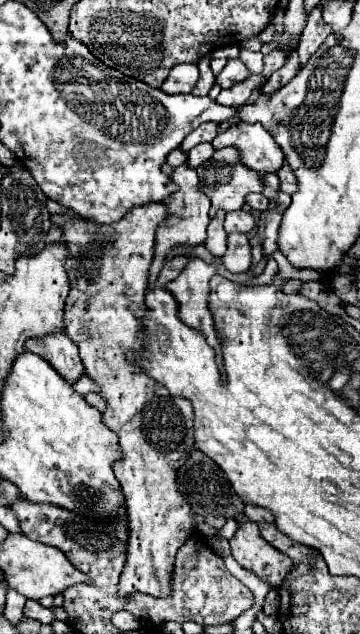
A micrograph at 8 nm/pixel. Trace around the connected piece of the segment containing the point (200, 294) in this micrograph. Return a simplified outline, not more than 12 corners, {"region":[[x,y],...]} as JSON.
{"region":[[188,264],[166,284],[176,296],[184,324],[200,330],[222,350],[208,312],[212,264]]}

